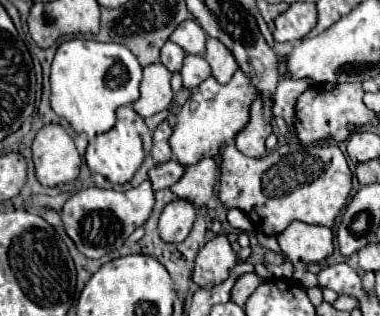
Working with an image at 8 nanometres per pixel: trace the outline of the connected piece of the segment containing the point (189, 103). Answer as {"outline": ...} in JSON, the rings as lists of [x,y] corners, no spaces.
{"outline":[[[238,70],[228,84],[218,84],[212,76],[206,78],[198,88],[192,90],[192,96],[186,100],[182,110],[176,116],[176,128],[170,136],[170,148],[174,158],[182,166],[200,162],[202,158],[216,156],[220,146],[234,140],[234,136],[246,126],[250,102],[256,98],[256,90],[250,86],[248,76]]]}

